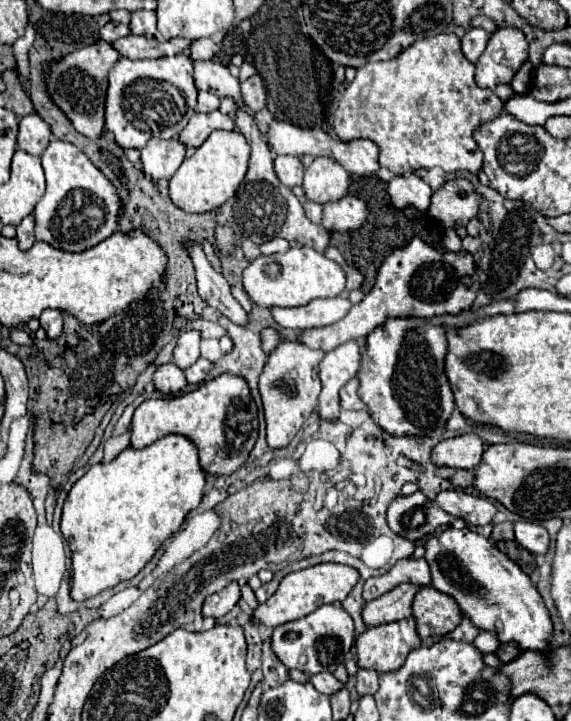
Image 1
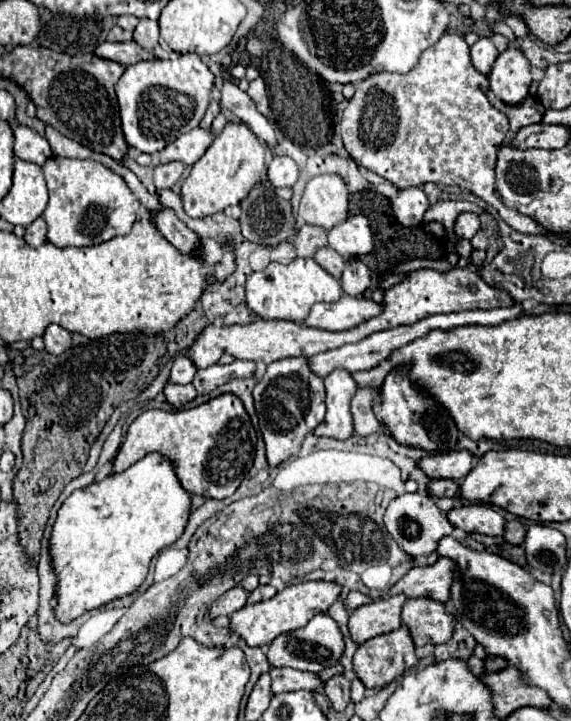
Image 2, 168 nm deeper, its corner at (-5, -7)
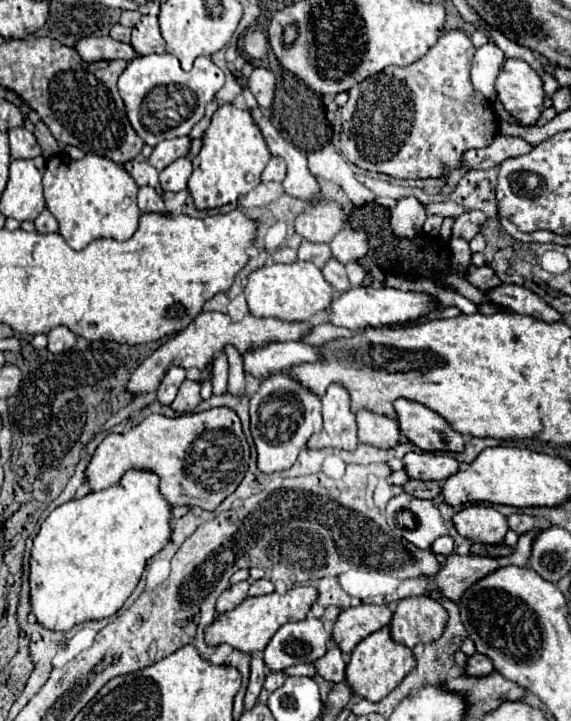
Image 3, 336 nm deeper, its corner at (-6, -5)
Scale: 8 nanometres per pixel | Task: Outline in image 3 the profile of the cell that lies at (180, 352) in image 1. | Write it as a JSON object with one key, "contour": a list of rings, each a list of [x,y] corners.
{"contour":[[[172,366],[166,372],[166,376],[164,376],[164,380],[162,380],[160,388],[158,388],[158,402],[168,406],[174,400],[174,396],[178,394],[178,388],[184,382],[184,378],[186,378],[186,370],[180,368],[180,366]]]}

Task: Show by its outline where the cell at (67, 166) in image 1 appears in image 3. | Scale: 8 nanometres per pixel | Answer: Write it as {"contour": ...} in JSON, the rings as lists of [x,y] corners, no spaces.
{"contour":[[[60,152],[46,162],[44,198],[46,208],[58,220],[60,234],[74,250],[82,250],[92,240],[116,238],[128,240],[136,228],[140,210],[136,204],[138,186],[124,166],[98,154],[86,154],[82,160],[72,160]]]}

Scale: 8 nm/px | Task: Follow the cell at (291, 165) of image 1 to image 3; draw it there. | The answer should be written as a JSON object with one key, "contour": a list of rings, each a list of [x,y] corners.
{"contour":[[[272,156],[262,172],[262,182],[284,182],[286,162],[280,156]]]}

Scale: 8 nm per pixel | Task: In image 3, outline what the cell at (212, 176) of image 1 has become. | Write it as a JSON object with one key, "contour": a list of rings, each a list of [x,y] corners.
{"contour":[[[220,106],[212,116],[212,124],[204,134],[204,146],[192,160],[192,174],[188,178],[188,192],[194,198],[196,210],[220,208],[224,204],[236,202],[240,196],[248,194],[260,184],[260,174],[270,160],[270,150],[258,132],[248,110],[238,110],[236,106]]]}

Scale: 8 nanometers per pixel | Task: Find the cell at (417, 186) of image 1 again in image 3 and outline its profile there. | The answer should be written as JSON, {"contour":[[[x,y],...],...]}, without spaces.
{"contour":[[[406,196],[406,198],[400,198],[398,204],[394,206],[390,226],[396,236],[414,238],[422,230],[424,220],[426,220],[426,210],[422,202],[414,196]]]}

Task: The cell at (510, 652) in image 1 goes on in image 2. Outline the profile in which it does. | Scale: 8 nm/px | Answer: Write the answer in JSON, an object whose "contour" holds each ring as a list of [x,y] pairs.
{"contour":[[[487,656],[483,662],[485,662],[485,672],[499,672],[499,670],[507,668],[507,660],[503,660],[499,656]]]}

